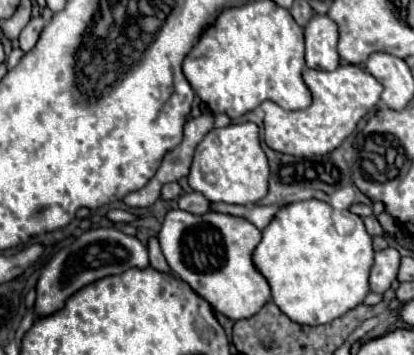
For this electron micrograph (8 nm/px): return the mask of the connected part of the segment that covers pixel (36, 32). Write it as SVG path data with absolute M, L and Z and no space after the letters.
M42 17L30 19L30 23L24 27L24 31L22 31L20 37L18 37L18 39L20 39L20 49L22 49L24 53L28 53L28 49L34 49L36 41L40 39L42 29L44 29L44 19L42 19Z

